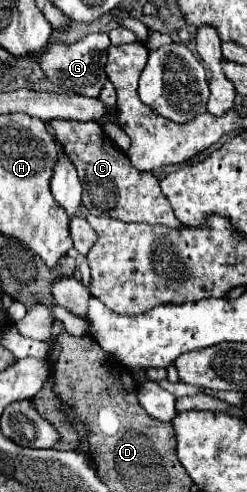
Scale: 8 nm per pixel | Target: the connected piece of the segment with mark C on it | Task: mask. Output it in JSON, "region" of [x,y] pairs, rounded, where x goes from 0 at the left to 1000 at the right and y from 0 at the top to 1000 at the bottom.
{"region":[[[223,242],[206,246],[231,291],[247,291],[255,307],[287,319],[287,331],[312,339],[320,364],[336,372],[336,404],[328,413],[360,425],[360,433],[457,441],[506,453],[611,453],[668,461],[733,461],[717,449],[676,400],[660,400],[644,384],[644,364],[603,348],[547,348],[522,335],[514,315],[482,307],[441,278],[425,278],[417,262],[385,250],[320,250]]]}

